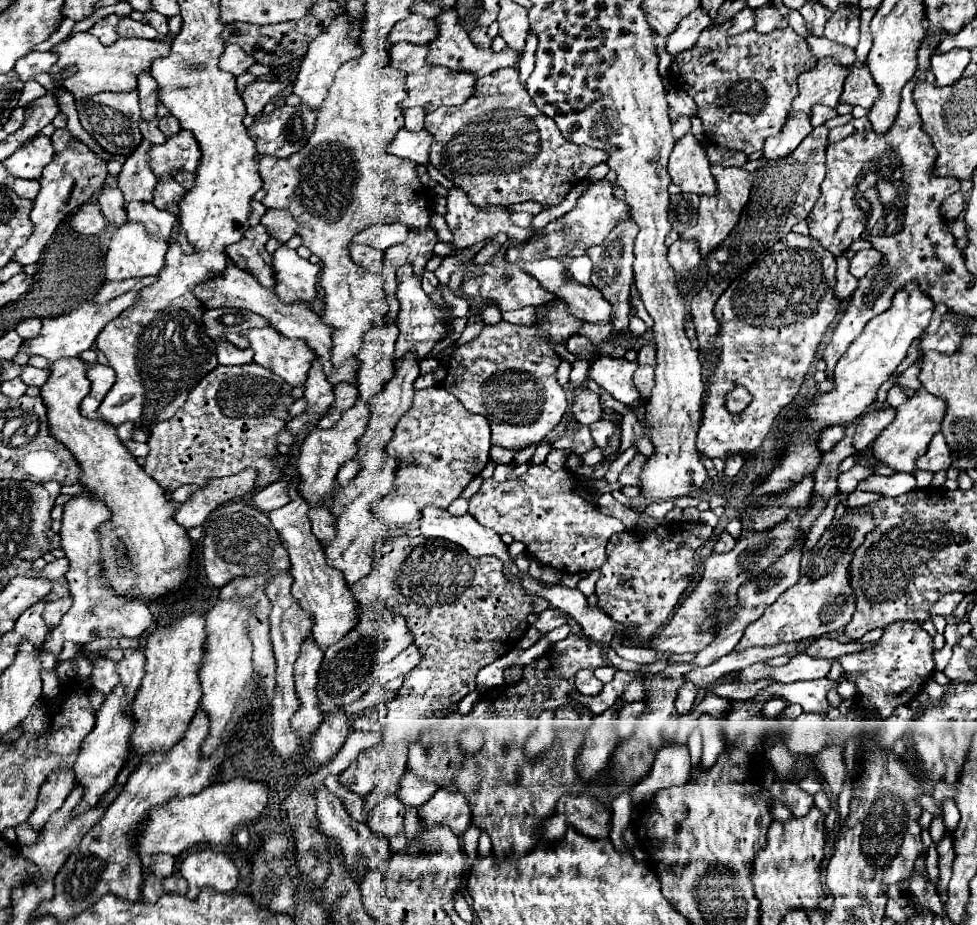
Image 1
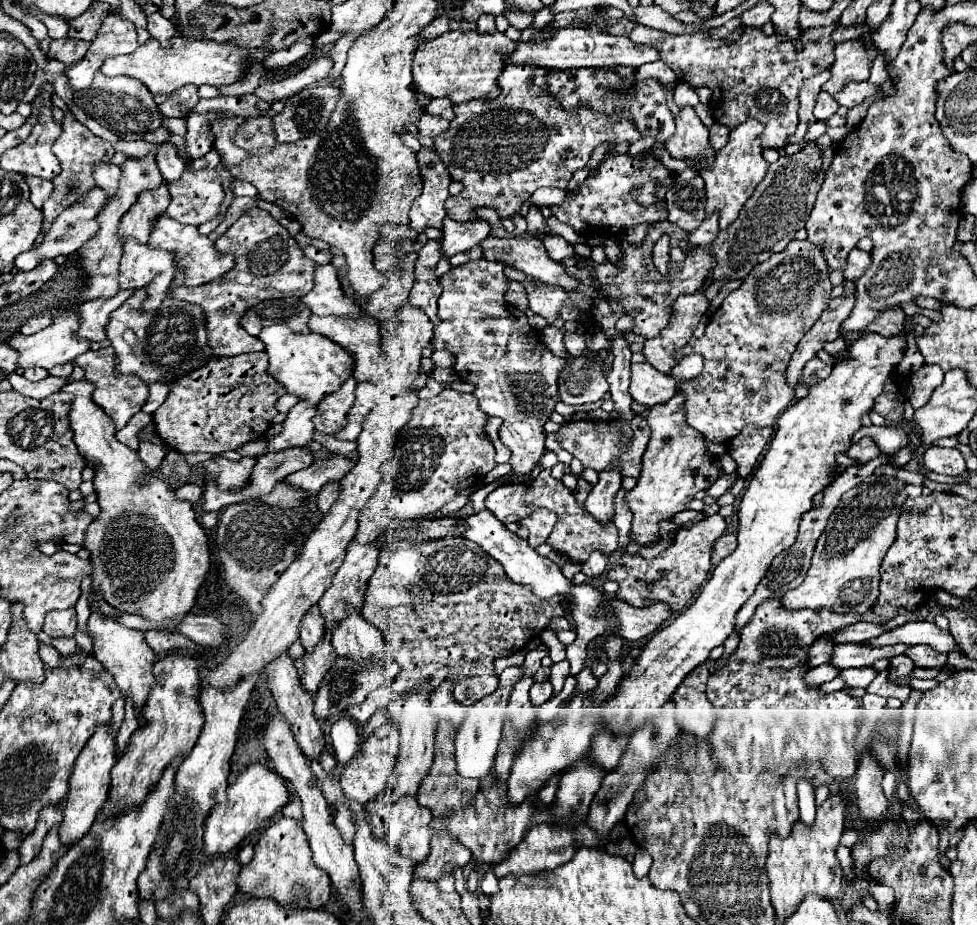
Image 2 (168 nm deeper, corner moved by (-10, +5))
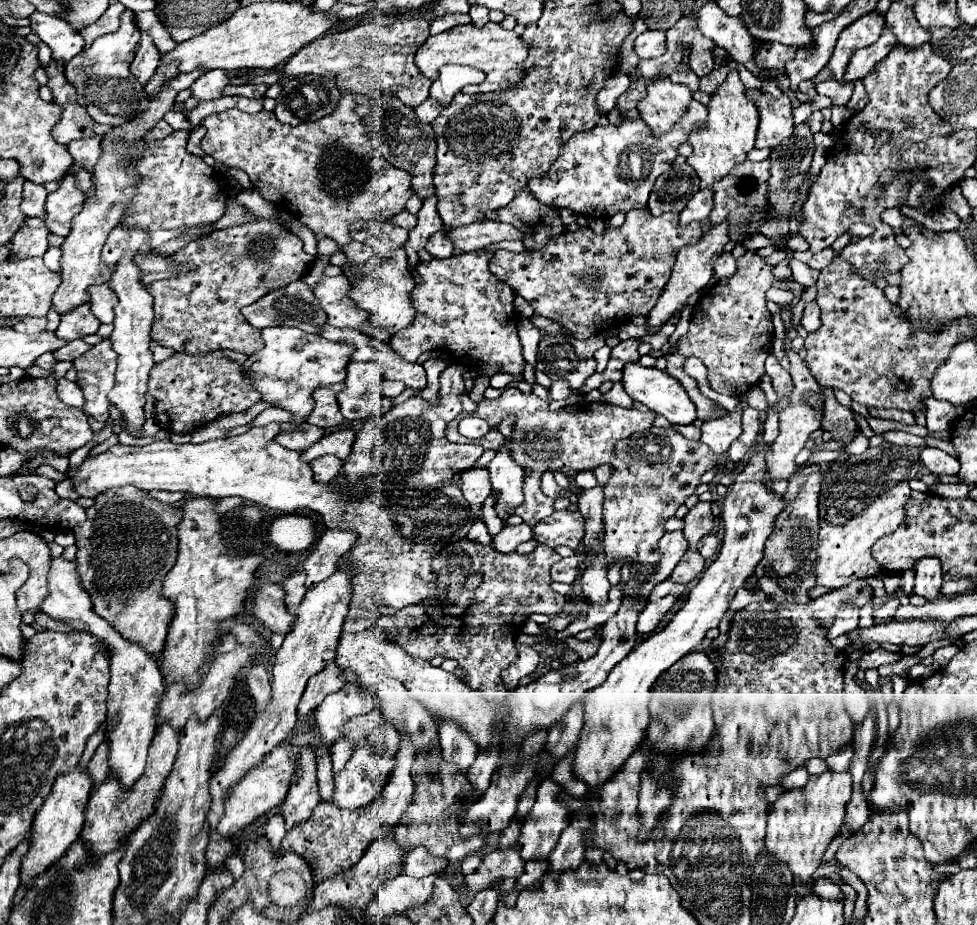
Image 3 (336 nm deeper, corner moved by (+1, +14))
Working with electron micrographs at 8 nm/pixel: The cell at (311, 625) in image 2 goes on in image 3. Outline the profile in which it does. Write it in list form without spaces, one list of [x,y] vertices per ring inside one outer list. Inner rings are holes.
[[[298,570],[298,572],[290,574],[282,584],[282,588],[284,588],[284,604],[286,604],[288,614],[292,614],[292,616],[298,616],[298,606],[300,606],[304,594],[306,594],[304,580],[306,580],[304,572]]]

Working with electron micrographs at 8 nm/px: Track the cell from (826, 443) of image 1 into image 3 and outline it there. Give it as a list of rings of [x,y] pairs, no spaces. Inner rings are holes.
[[[886,430],[882,432],[882,438],[896,446],[922,446],[924,444],[924,438],[908,434],[908,432],[900,432],[900,430]]]

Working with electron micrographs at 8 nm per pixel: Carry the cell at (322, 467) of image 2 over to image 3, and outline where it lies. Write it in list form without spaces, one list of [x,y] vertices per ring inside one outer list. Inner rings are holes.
[[[336,430],[330,436],[324,436],[322,440],[318,440],[306,452],[302,452],[302,460],[312,462],[314,458],[320,458],[324,454],[332,454],[340,460],[346,460],[346,456],[352,450],[352,442],[354,442],[354,432],[352,430]]]

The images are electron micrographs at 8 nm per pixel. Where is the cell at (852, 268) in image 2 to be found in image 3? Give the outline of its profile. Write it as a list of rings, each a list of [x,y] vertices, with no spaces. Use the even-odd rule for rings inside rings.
[[[824,248],[822,252],[818,252],[818,254],[814,254],[814,256],[810,258],[808,266],[810,266],[810,268],[816,268],[816,270],[822,270],[824,266],[830,264],[830,260],[832,260],[834,256],[836,256],[836,254],[834,254],[832,248]]]

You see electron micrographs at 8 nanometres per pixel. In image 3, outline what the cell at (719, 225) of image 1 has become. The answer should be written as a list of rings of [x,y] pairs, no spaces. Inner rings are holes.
[[[732,70],[724,80],[724,84],[708,102],[708,118],[704,128],[692,132],[688,138],[694,152],[686,162],[696,170],[702,188],[714,188],[714,184],[720,182],[736,164],[746,160],[746,154],[754,148],[756,128],[758,128],[758,110],[744,96],[744,84],[740,82],[738,72]]]

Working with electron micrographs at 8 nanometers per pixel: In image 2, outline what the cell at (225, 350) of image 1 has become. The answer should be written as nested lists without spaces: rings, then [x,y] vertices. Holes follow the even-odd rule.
[[[255,207],[241,215],[241,219],[215,241],[219,255],[231,253],[235,257],[235,269],[227,271],[223,277],[209,281],[199,287],[175,287],[171,289],[173,299],[185,299],[199,305],[205,311],[207,325],[207,345],[213,349],[215,357],[233,357],[251,351],[263,351],[265,345],[259,337],[249,335],[241,327],[241,319],[263,299],[283,299],[283,297],[303,297],[313,289],[315,261],[309,259],[289,231],[267,211]]]

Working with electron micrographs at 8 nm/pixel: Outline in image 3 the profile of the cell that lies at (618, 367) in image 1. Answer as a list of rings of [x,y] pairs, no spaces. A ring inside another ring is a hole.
[[[628,362],[622,370],[622,384],[632,400],[642,402],[652,412],[664,416],[672,424],[692,424],[696,420],[696,406],[690,402],[682,384],[658,368],[644,368],[638,362]]]

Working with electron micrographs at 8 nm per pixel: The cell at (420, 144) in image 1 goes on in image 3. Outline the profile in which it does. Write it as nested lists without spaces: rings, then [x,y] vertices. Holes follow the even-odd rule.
[[[432,98],[424,100],[420,106],[414,108],[418,120],[420,120],[420,122],[426,122],[426,124],[430,124],[430,122],[440,114],[440,110],[442,110],[442,106],[436,104],[436,100],[432,100]]]

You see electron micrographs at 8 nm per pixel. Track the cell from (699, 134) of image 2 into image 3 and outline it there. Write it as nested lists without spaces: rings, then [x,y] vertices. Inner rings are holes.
[[[656,78],[648,84],[648,96],[638,104],[638,110],[652,134],[662,136],[664,132],[670,132],[676,120],[686,114],[690,102],[692,92],[688,86],[672,84],[668,78]]]

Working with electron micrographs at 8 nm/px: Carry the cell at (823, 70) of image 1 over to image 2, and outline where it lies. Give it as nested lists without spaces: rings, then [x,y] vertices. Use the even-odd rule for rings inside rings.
[[[863,39],[837,43],[835,61],[831,65],[831,79],[823,85],[827,93],[835,95],[843,85],[851,81],[867,81],[877,51],[869,49]]]

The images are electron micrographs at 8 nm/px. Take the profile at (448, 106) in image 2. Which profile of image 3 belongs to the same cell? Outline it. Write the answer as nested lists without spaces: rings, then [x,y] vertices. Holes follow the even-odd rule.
[[[444,66],[440,68],[438,78],[432,82],[430,98],[434,98],[440,106],[448,106],[452,98],[468,84],[480,84],[484,74],[470,66]]]

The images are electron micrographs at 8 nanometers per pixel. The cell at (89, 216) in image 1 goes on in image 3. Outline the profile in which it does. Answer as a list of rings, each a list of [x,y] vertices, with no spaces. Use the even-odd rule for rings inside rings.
[[[66,176],[60,182],[60,188],[46,198],[46,216],[44,222],[52,234],[68,236],[72,218],[82,210],[84,206],[84,192],[78,190],[76,178]]]

